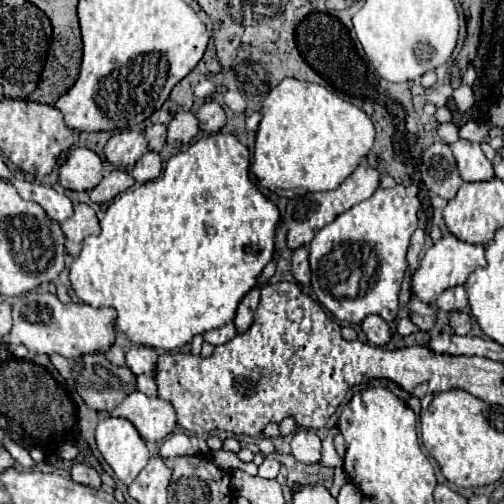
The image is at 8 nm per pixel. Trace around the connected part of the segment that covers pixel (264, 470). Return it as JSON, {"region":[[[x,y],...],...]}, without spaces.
{"region":[[[267,455],[265,461],[259,465],[259,477],[263,477],[263,479],[275,479],[279,475],[279,467],[281,467],[279,459],[275,455]]]}

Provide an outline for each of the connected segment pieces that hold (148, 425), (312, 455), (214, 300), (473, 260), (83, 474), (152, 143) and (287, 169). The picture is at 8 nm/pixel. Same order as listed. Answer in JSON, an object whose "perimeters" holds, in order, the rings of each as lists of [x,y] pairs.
{"perimeters":[[[[141,391],[127,395],[111,415],[129,419],[145,441],[163,441],[177,427],[175,407],[159,397],[147,397]]],[[[301,429],[293,435],[291,453],[299,463],[319,463],[321,461],[321,439],[311,429]]],[[[213,133],[213,135],[203,135],[201,139],[197,139],[195,143],[191,143],[185,151],[179,151],[177,155],[173,155],[167,165],[165,171],[161,173],[161,177],[143,183],[137,189],[127,189],[125,193],[121,193],[119,197],[115,197],[111,201],[111,205],[105,211],[105,217],[101,219],[101,235],[97,237],[85,237],[83,241],[83,249],[79,253],[79,257],[75,257],[71,271],[69,271],[69,279],[71,279],[71,287],[77,293],[77,297],[83,303],[89,303],[93,307],[115,307],[117,309],[117,321],[115,327],[125,333],[129,337],[129,341],[133,345],[147,345],[153,349],[163,349],[163,351],[173,351],[173,349],[181,349],[183,345],[191,343],[191,339],[199,333],[205,333],[209,329],[217,329],[223,327],[225,323],[233,321],[235,311],[239,301],[255,287],[263,267],[273,259],[275,253],[275,229],[279,223],[279,209],[273,201],[269,201],[249,179],[249,149],[231,133]]],[[[445,235],[443,239],[439,239],[437,243],[433,243],[433,247],[429,247],[421,259],[421,267],[411,275],[411,291],[413,295],[431,305],[435,303],[435,299],[451,287],[463,285],[467,281],[467,277],[477,269],[477,267],[487,267],[487,259],[485,259],[485,247],[481,245],[469,245],[465,241],[459,241],[453,235]]],[[[75,463],[75,465],[73,465],[73,469],[71,469],[71,479],[73,479],[75,483],[89,485],[89,487],[95,487],[95,489],[101,487],[101,475],[99,475],[93,467],[89,467],[89,465],[85,465],[85,463]]],[[[153,125],[145,132],[147,141],[149,141],[149,149],[159,153],[165,145],[165,127],[163,125]]],[[[283,79],[265,97],[261,113],[263,119],[259,123],[257,137],[255,137],[255,153],[253,153],[251,169],[263,187],[267,187],[269,191],[281,197],[291,199],[309,191],[337,189],[357,169],[361,159],[367,157],[369,149],[373,147],[375,127],[367,117],[367,113],[343,101],[336,91],[317,83]]]]}

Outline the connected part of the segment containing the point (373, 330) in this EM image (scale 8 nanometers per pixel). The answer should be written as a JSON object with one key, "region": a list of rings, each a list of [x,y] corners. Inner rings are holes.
{"region":[[[369,315],[361,323],[361,329],[367,335],[367,339],[377,347],[383,347],[383,345],[387,345],[391,341],[391,329],[379,315]]]}

